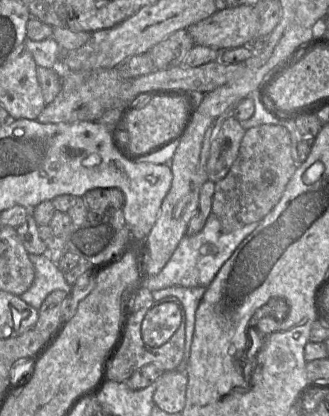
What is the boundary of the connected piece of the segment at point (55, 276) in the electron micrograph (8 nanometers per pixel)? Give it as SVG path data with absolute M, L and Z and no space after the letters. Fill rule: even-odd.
M29 254L29 258L34 267L35 277L30 288L20 295L24 302L39 309L51 292L62 290L70 294L73 291L74 285L68 284L64 273L46 255Z

